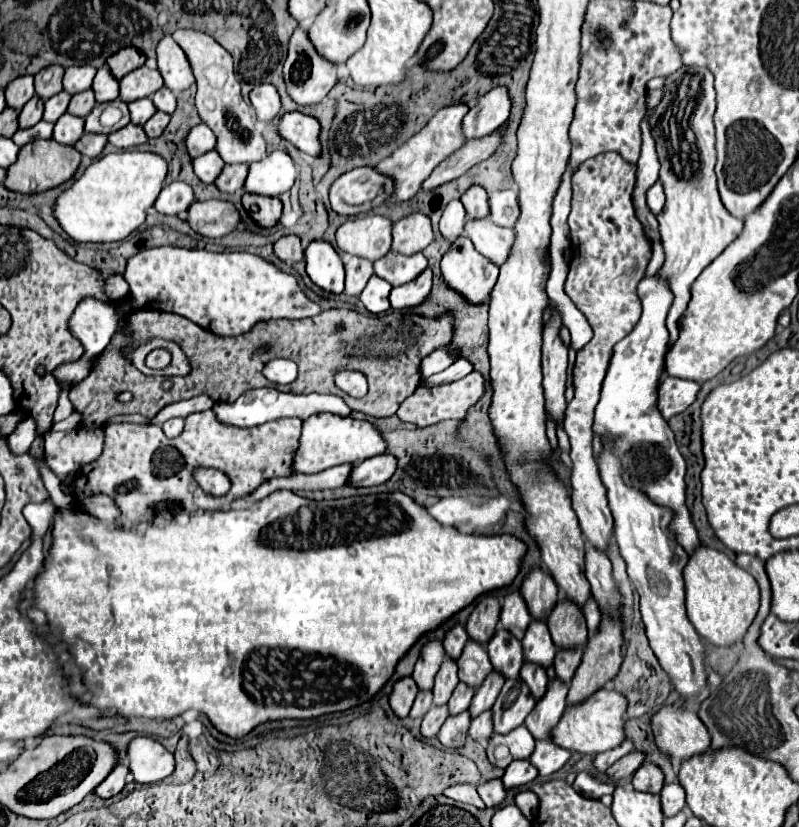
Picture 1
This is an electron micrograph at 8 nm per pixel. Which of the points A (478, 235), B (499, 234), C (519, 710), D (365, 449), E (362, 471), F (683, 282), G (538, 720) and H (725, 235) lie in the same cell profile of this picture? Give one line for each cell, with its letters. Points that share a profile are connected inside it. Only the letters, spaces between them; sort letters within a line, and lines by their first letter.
A B
C
D
E
F H
G

